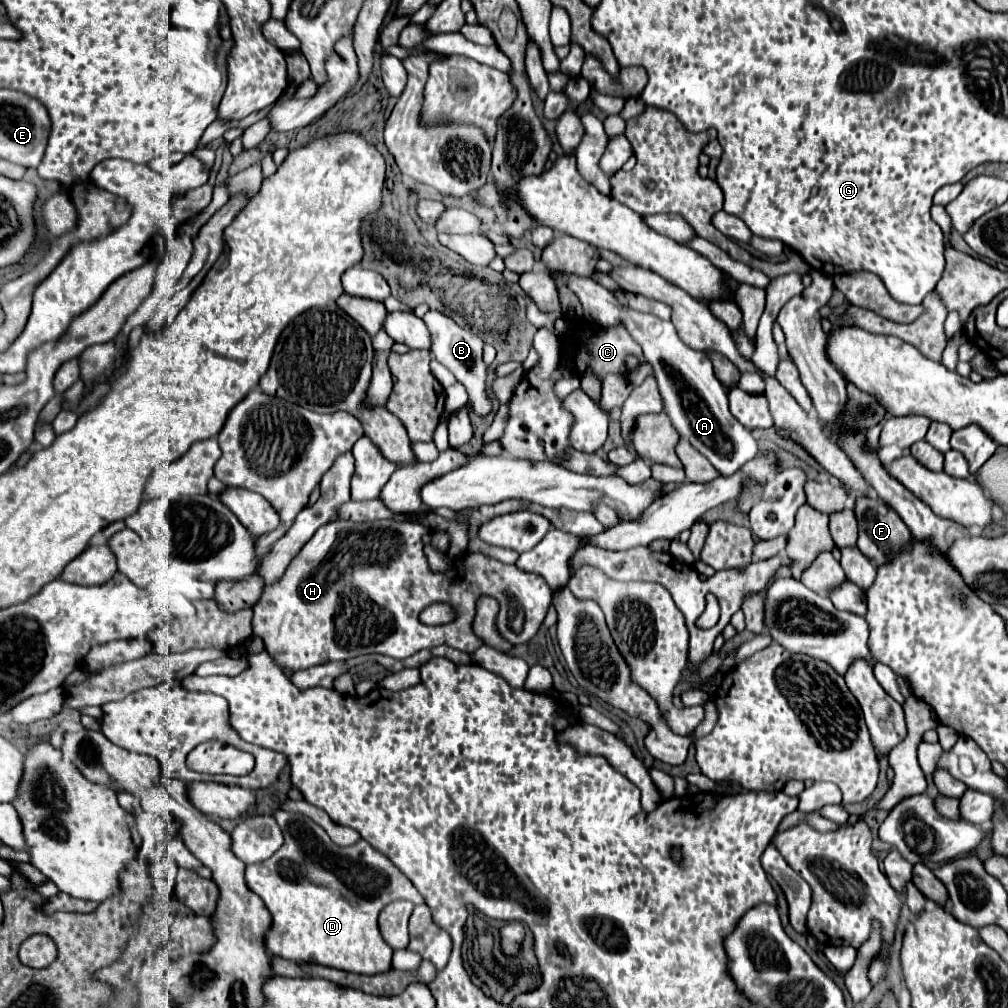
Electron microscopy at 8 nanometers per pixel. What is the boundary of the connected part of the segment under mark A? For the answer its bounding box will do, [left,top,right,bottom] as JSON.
[554,272,758,476]

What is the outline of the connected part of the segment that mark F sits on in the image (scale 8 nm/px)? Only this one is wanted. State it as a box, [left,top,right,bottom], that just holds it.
[854,496,910,566]

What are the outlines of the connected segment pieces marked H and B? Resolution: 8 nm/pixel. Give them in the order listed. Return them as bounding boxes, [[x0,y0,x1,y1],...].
[[252,520,552,672],[422,310,492,416]]

